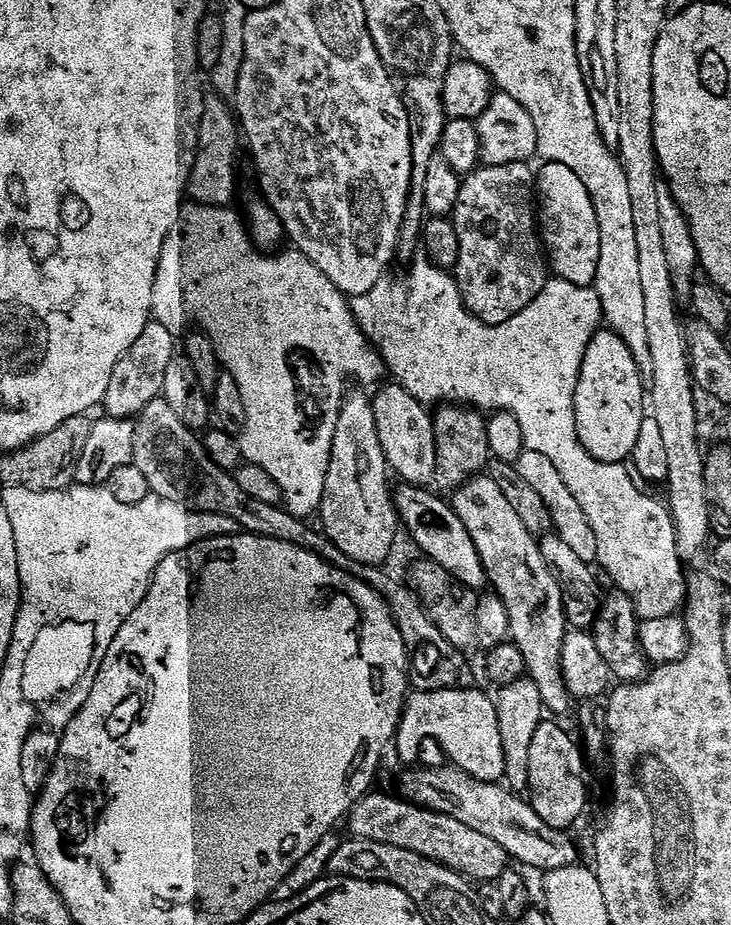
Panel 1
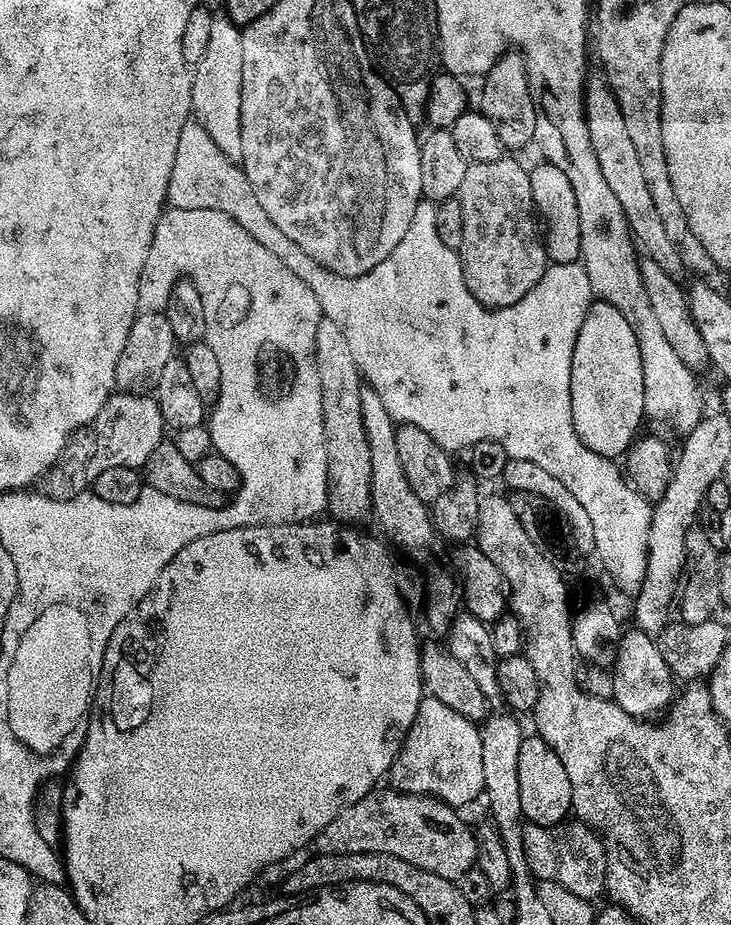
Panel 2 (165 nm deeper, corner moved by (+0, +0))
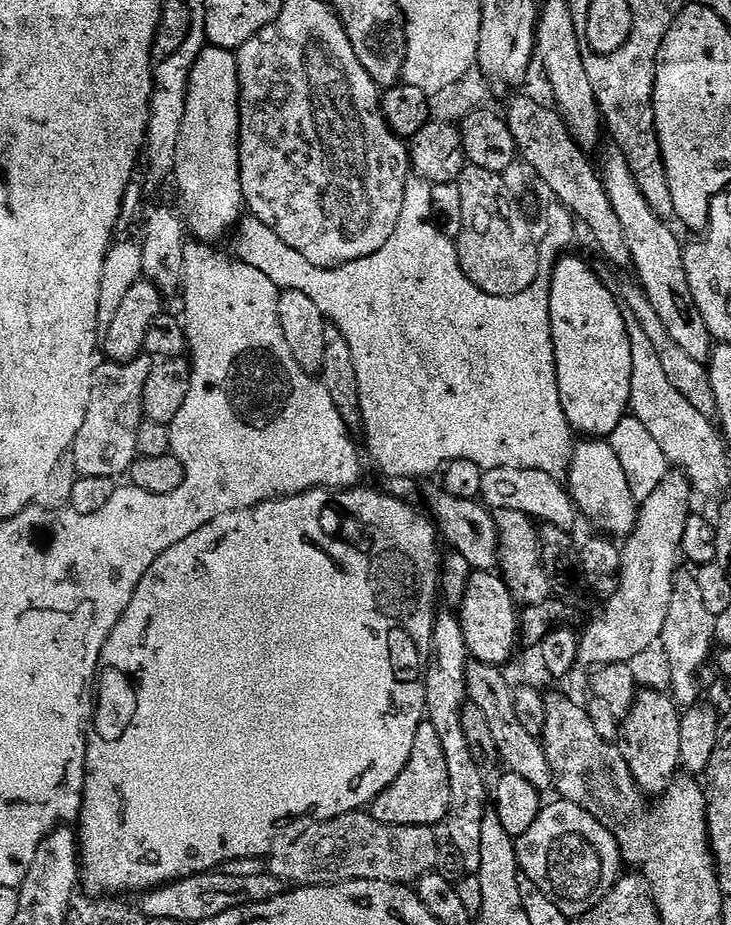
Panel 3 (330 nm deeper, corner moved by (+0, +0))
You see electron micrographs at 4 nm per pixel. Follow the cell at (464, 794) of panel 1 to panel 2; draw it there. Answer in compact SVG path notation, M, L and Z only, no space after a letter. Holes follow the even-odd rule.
M565 822L552 828L533 827L527 845L533 877L546 883L560 883L566 890L589 902L605 895L608 887L608 849L603 839L587 824Z

